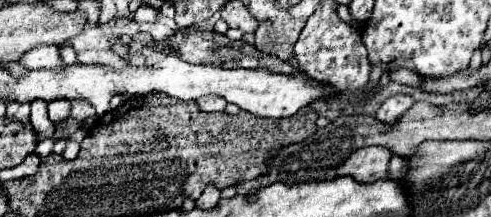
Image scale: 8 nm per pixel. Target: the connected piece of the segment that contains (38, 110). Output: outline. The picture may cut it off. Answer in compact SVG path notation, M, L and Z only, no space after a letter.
M34 99L32 103L32 115L30 115L30 123L34 127L34 131L38 133L38 139L46 139L54 133L54 123L48 121L48 115L46 115L46 101L42 99Z

